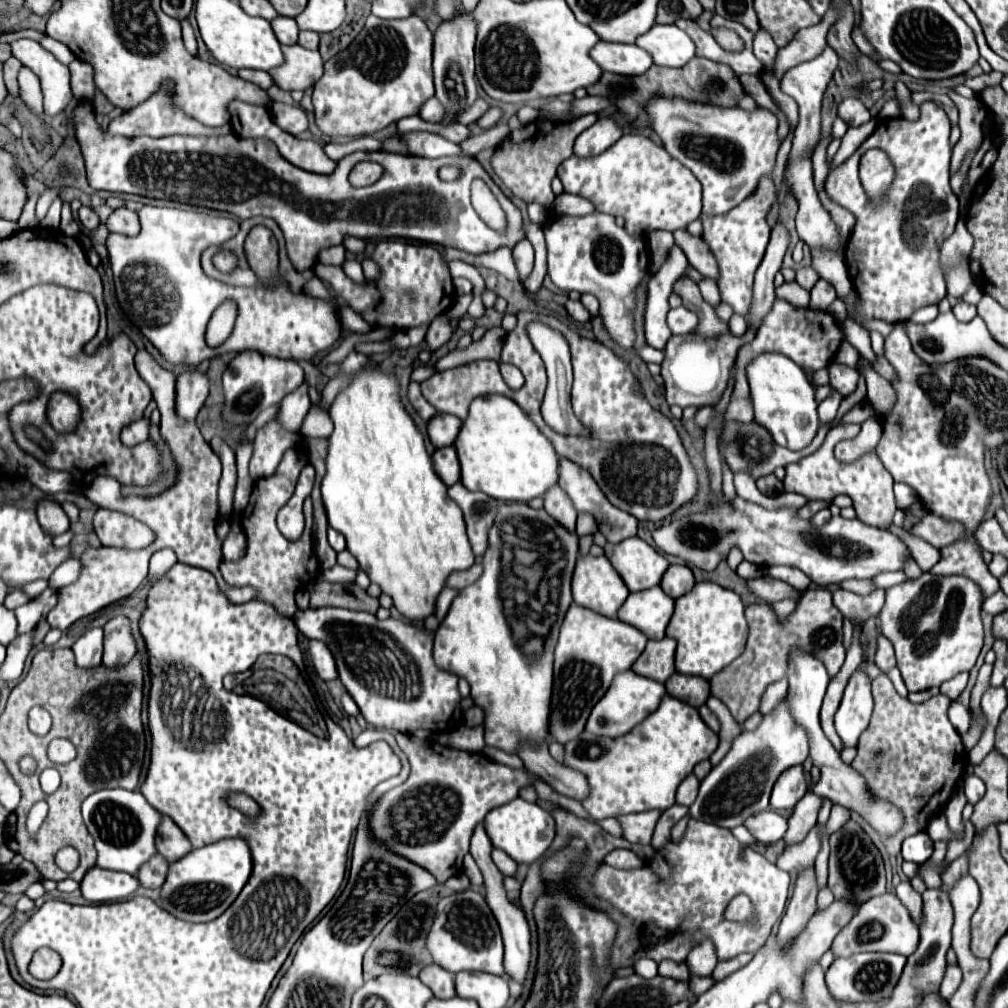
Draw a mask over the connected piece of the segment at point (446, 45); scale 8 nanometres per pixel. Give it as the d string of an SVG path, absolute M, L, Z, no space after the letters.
M468 13L454 17L454 21L444 21L434 33L434 87L436 99L442 101L444 119L440 125L456 123L458 115L472 107L478 97L476 75L474 75L474 41L476 41L476 23Z

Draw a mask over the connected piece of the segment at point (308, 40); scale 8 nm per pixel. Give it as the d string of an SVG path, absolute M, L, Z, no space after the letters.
M300 31L298 45L306 47L306 49L318 49L318 41L320 41L318 33L314 33L314 31Z

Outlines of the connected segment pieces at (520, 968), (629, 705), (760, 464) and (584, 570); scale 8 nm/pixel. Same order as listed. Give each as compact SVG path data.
M478 823L476 829L474 829L474 835L472 835L472 841L470 841L470 853L474 857L474 861L478 863L482 875L484 875L484 887L486 887L486 901L500 925L500 931L502 931L502 939L504 939L504 967L506 967L506 975L508 979L524 985L526 977L528 977L528 967L530 967L530 955L532 955L532 945L530 945L530 927L528 927L528 921L526 921L526 915L522 909L518 909L516 905L512 905L508 899L506 899L506 891L502 887L502 879L504 875L498 871L498 867L494 865L490 853L492 853L492 843L490 843L490 837L486 835L484 831L484 825Z
M624 671L622 675L614 677L610 691L606 691L606 695L594 705L594 715L590 715L590 723L586 723L586 731L602 737L626 735L630 729L642 723L646 715L658 709L658 703L662 701L664 695L666 695L666 687L662 683L636 675L634 671Z
M724 421L724 429L722 429L722 439L720 439L720 449L724 445L724 461L728 463L728 467L732 471L748 471L750 475L754 475L756 479L762 475L770 475L776 467L786 467L788 463L800 461L802 457L810 455L810 451L786 451L782 447L778 447L772 439L768 431L762 431L762 427L758 427L756 423L750 423L750 427L738 427L738 423L726 423Z
M584 555L576 561L572 595L574 603L580 607L592 609L604 617L616 617L616 611L622 607L630 591L604 555Z

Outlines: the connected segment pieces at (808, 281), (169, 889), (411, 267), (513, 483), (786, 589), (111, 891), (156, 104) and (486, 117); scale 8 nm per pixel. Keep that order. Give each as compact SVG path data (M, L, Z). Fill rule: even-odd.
M800 267L800 269L796 271L796 281L798 281L804 289L810 289L818 279L820 279L820 275L818 275L812 267Z
M222 839L200 849L192 849L182 859L170 863L168 879L160 889L162 907L174 917L190 923L212 921L220 917L238 897L252 873L252 853L246 839Z
M382 239L372 251L372 261L378 265L380 275L376 279L366 279L364 283L354 283L350 277L346 277L342 267L322 263L314 265L314 275L326 281L336 297L342 297L358 315L362 315L370 325L376 327L410 329L418 325L428 325L440 315L440 311L446 311L454 303L454 287L448 265L442 261L442 255L434 245ZM408 293L414 293L414 299L410 299Z
M502 395L474 399L474 403L470 405L470 415L462 423L462 431L458 435L458 441L454 441L454 447L460 459L460 483L468 491L482 491L498 501L528 503L534 497L542 497L548 489L552 489L558 483L558 453L554 445L538 431L538 427L520 409L518 403Z
M758 577L758 579L748 579L746 581L746 587L750 593L758 595L760 599L768 601L768 603L776 603L780 599L786 599L786 597L792 597L796 595L796 591L788 585L788 583L782 583L778 579L772 579L772 577Z
M92 867L80 883L80 891L84 899L90 903L124 901L124 899L130 899L138 887L140 887L140 881L136 877L126 873L102 871L98 867Z
M166 81L162 83L162 87L150 95L150 99L146 99L144 103L140 103L138 107L130 109L130 111L124 111L120 117L112 119L108 129L106 129L110 135L122 135L122 137L138 137L138 135L148 135L148 137L166 137L166 135L174 135L174 133L182 133L182 135L226 135L226 133L232 133L232 127L230 125L224 125L224 127L204 127L202 123L198 123L196 119L188 117L182 109L178 109L178 105L174 103L174 89L172 89L172 83Z
M492 107L476 123L482 129L489 129L500 121L502 115L501 109Z

